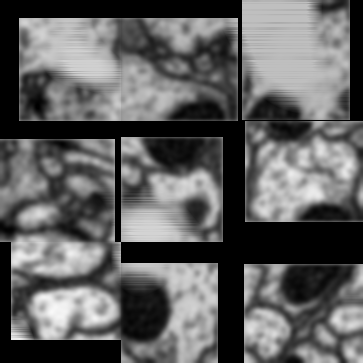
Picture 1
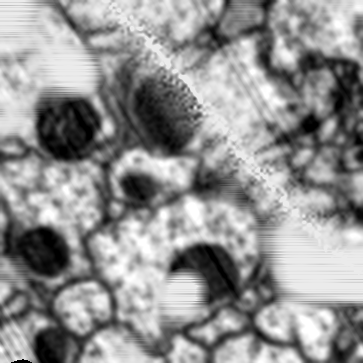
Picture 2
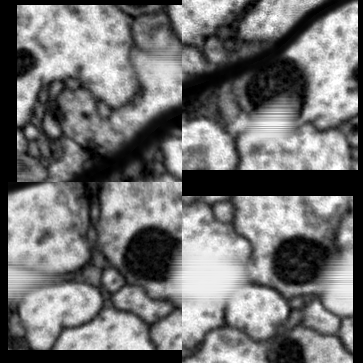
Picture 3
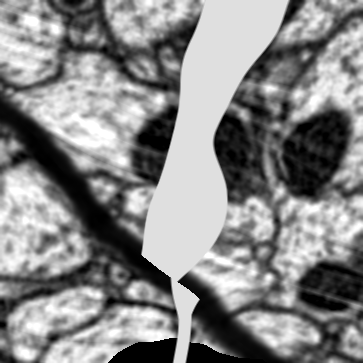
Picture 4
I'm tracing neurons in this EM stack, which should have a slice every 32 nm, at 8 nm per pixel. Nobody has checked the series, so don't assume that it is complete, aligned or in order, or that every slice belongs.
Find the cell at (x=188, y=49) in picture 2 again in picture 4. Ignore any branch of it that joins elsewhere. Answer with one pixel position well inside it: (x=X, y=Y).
(x=139, y=67)

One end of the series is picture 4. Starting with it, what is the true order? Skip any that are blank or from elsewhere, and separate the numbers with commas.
4, 3, 1, 2

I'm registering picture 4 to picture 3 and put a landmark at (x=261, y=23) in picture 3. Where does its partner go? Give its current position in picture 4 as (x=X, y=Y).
(x=296, y=33)

